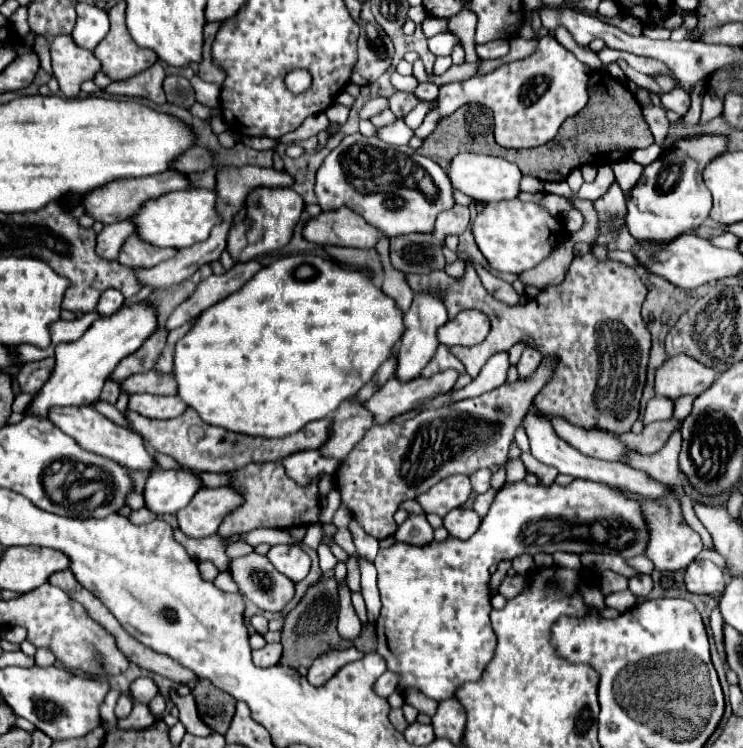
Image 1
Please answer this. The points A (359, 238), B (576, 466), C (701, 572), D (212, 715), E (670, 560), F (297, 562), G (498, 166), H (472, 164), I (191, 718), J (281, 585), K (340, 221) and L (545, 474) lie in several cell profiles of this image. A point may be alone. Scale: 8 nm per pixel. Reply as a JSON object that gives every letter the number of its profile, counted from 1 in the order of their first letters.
{"A":1,"B":2,"C":3,"D":4,"E":5,"F":6,"G":7,"H":7,"I":8,"J":9,"K":1,"L":10}

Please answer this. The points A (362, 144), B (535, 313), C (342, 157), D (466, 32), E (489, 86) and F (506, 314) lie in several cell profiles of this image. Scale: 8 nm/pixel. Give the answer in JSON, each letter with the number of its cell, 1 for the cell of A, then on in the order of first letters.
{"A":1,"B":2,"C":1,"D":3,"E":4,"F":2}

